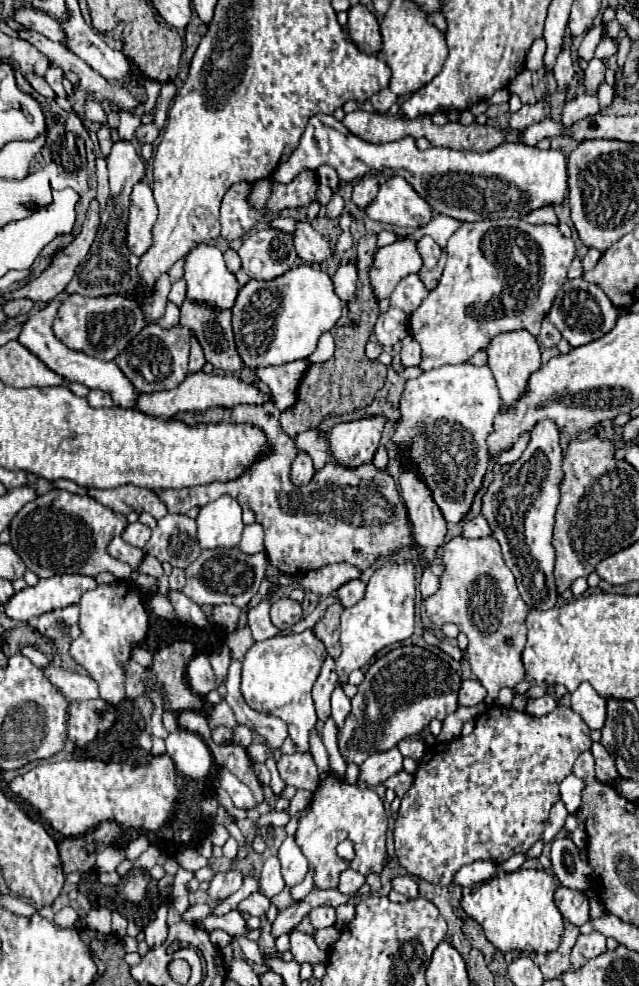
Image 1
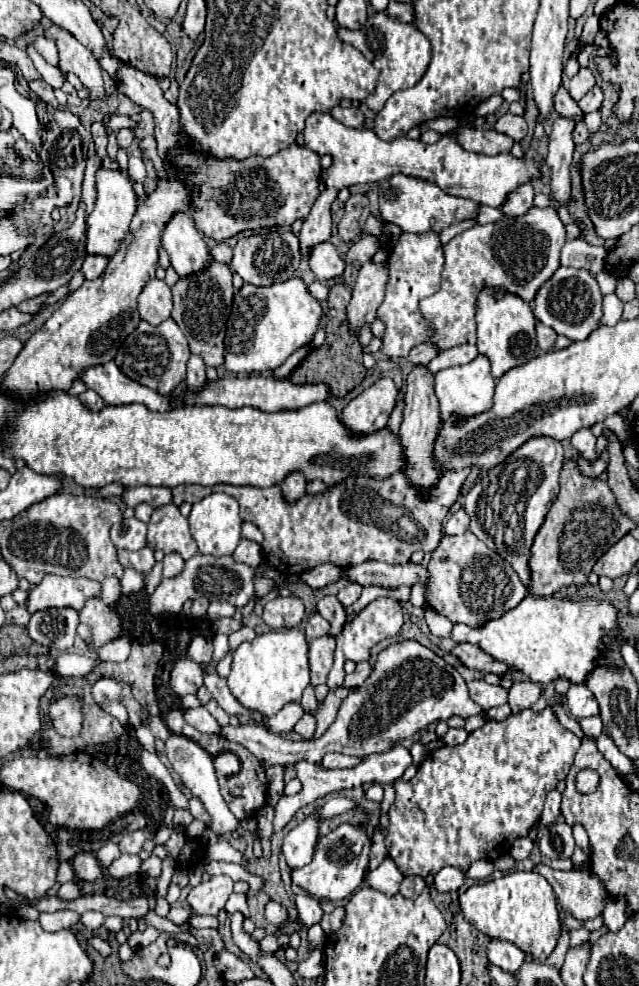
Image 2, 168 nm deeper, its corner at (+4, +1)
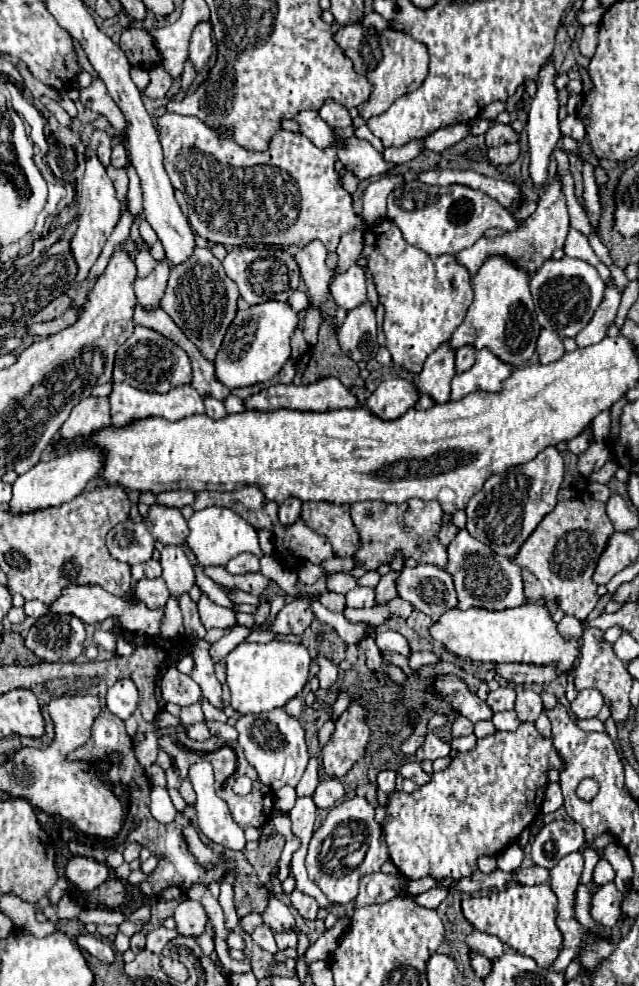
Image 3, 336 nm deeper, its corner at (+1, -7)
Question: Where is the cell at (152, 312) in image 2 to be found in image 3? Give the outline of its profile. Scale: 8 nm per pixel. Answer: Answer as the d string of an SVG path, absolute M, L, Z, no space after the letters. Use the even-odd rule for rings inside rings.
M164 260L158 262L158 266L146 278L142 278L142 282L136 282L136 296L146 312L152 312L160 306L160 300L166 292L164 284L168 282L168 274L170 274L170 264Z

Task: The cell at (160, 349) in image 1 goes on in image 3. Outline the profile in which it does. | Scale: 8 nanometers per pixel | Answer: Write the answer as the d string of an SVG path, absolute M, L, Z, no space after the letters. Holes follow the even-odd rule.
M136 326L134 334L116 352L114 380L126 382L134 388L166 394L172 388L188 384L190 378L192 378L192 368L190 368L188 354L180 346L176 346L172 340L168 340L166 336L162 336L160 332L152 328Z

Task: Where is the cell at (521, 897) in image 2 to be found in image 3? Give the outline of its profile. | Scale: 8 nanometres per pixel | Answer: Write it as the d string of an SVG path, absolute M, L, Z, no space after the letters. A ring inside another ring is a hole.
M512 884L502 892L492 890L486 896L468 896L462 900L464 918L480 932L498 936L508 948L520 952L522 956L530 956L538 966L550 968L562 948L562 934L556 926L556 894L550 884Z

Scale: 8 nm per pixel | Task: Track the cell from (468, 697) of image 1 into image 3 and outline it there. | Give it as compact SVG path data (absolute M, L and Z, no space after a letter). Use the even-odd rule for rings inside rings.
M502 686L496 692L490 692L486 698L486 704L490 706L492 712L504 712L504 710L512 710L514 708L514 700L516 700L516 692L512 686Z

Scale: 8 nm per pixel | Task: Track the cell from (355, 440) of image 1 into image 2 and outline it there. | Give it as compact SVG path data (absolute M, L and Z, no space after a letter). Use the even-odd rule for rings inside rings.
M379 378L353 398L341 412L343 424L355 434L369 434L387 426L399 390L391 378Z

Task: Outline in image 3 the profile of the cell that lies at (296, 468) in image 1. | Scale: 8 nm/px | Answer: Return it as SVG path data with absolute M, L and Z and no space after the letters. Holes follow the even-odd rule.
M292 496L284 504L280 504L278 516L280 516L282 524L292 524L292 522L296 522L300 518L300 512L302 512L302 502Z

